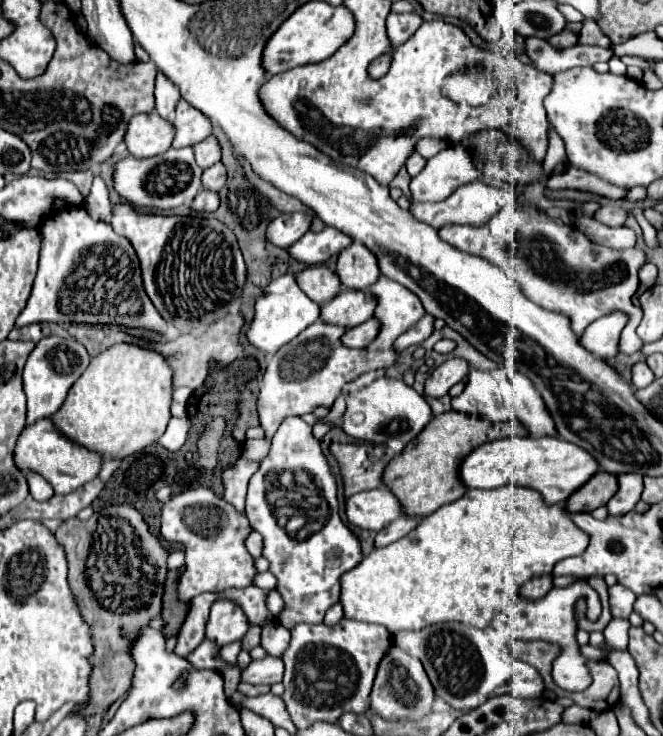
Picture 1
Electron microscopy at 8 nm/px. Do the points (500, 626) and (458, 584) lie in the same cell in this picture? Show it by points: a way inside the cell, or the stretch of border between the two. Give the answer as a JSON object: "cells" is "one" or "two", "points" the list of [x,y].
{"cells":"two","points":[[425,628],[446,622],[459,622],[474,628],[485,628],[487,625],[490,625],[495,613],[505,609],[517,597],[521,597]]}

